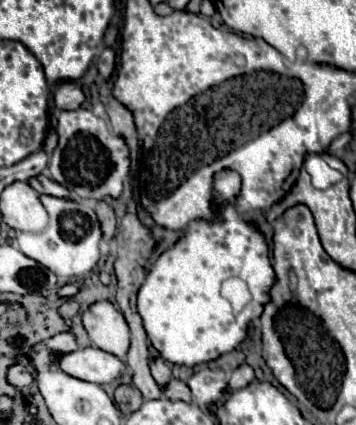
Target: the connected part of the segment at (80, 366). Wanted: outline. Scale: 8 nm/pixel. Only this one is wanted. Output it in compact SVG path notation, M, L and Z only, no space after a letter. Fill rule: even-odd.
M84 347L58 355L58 367L76 379L98 385L114 381L126 369L126 365L116 355L106 353L98 347Z

